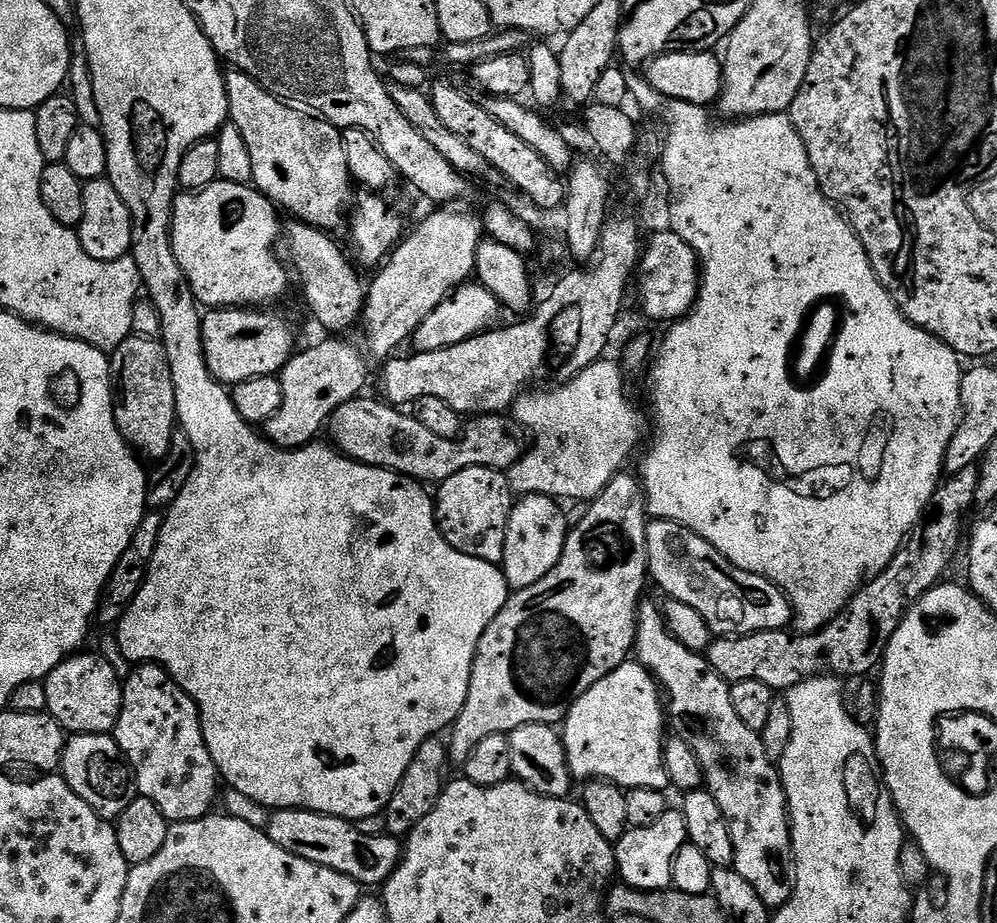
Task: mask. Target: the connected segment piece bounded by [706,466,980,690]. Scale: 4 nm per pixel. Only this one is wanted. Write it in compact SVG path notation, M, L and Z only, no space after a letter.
M973 466L967 468L966 470L958 470L958 474L954 474L953 476L948 476L942 483L937 486L934 490L934 494L930 498L930 502L928 503L928 508L924 512L924 515L920 517L920 523L916 525L915 528L912 529L907 540L904 541L904 545L896 551L894 554L894 558L891 562L888 563L888 568L886 570L882 570L878 573L877 576L873 576L871 580L867 581L861 587L860 591L856 593L855 596L852 597L851 600L848 601L848 604L842 611L834 617L833 620L829 620L824 627L820 628L816 632L806 632L799 633L795 630L785 630L779 628L778 630L774 630L773 632L751 632L750 634L746 634L745 636L721 636L719 638L713 639L712 643L709 644L708 650L706 653L706 659L708 664L714 671L721 676L724 680L727 680L729 685L737 684L738 682L746 682L746 678L754 678L758 682L766 682L766 686L770 686L774 690L787 690L793 688L794 686L798 686L803 680L809 680L811 676L822 676L825 674L831 674L837 678L845 678L844 676L860 676L856 678L864 678L867 672L875 673L877 671L878 665L884 659L884 651L886 650L886 646L890 642L890 638L894 634L894 630L898 630L898 626L902 622L902 618L907 614L909 608L912 607L913 604L916 603L917 600L922 599L925 594L931 590L931 588L936 587L937 584L941 583L945 579L944 571L947 570L948 567L952 564L952 559L956 556L956 551L961 551L962 548L962 540L960 544L960 535L965 535L966 532L966 524L964 528L964 515L967 514L971 508L974 508L976 504L976 490L978 488L978 482L980 481L980 470L979 467Z

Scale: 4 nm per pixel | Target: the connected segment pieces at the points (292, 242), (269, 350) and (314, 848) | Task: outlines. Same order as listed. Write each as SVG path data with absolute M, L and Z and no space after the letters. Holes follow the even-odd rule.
M293 219L282 228L282 252L288 255L287 263L291 271L300 279L304 287L304 300L312 311L312 316L332 334L344 334L352 323L361 319L364 304L367 302L368 289L365 281L360 281L357 267L350 258L332 241L333 237L322 228L305 224L303 220ZM292 223L292 224L288 224ZM349 260L349 264L348 264Z
M241 306L217 308L203 313L200 325L204 357L214 379L225 386L235 386L250 378L276 376L283 370L294 355L296 336L287 318L272 311L276 310Z
M278 808L269 816L272 817L268 820L266 831L274 846L282 846L282 850L290 850L290 854L306 858L306 862L346 874L361 886L383 886L400 864L402 844L397 837L362 834L362 830L358 830L351 820L318 814L305 808Z

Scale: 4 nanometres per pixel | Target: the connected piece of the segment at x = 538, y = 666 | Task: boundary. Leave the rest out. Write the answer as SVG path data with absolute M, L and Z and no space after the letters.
M622 470L600 491L596 499L591 501L586 518L570 529L562 550L562 558L558 558L554 570L550 570L550 574L546 574L546 578L538 578L538 582L534 582L534 586L526 586L513 591L502 606L502 610L498 610L498 614L490 622L490 626L486 626L486 630L476 647L476 657L472 663L470 690L466 694L466 706L462 706L462 714L458 714L458 718L452 723L450 729L452 741L449 739L446 744L448 758L453 765L456 763L456 766L462 766L466 762L466 758L470 758L470 750L474 750L474 746L478 746L478 742L482 742L482 738L490 738L490 734L507 734L523 724L559 725L568 715L570 705L581 694L590 690L590 686L594 686L594 682L606 678L606 674L610 674L629 659L634 648L636 613L642 603L640 595L644 592L644 580L646 584L648 576L646 530L650 516L644 494L644 485L633 473L632 476L628 470Z

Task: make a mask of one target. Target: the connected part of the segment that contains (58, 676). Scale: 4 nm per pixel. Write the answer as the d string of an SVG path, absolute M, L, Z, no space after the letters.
M73 654L45 676L47 713L64 727L68 734L108 734L115 729L122 710L124 686L114 670L112 660L100 656Z

